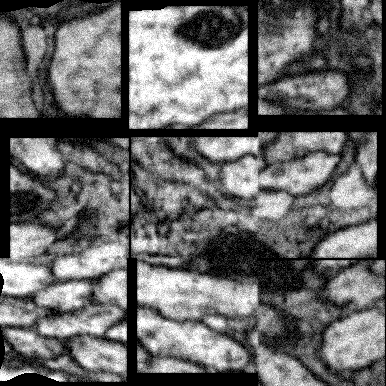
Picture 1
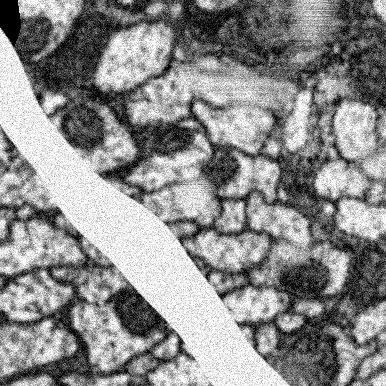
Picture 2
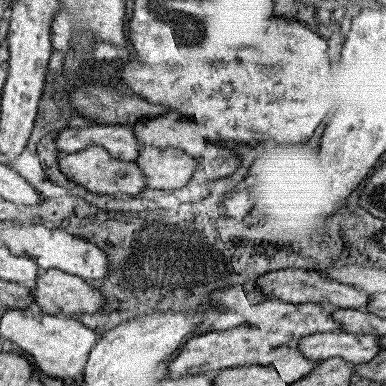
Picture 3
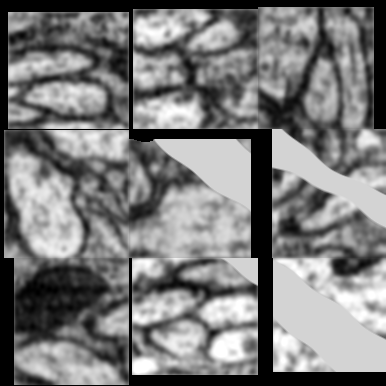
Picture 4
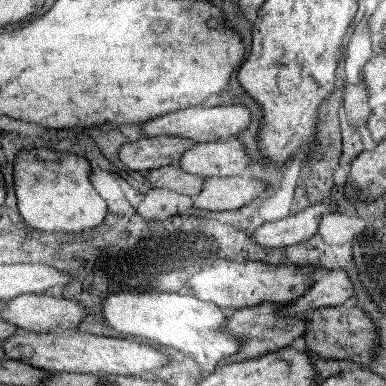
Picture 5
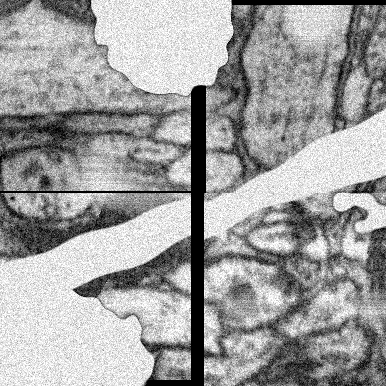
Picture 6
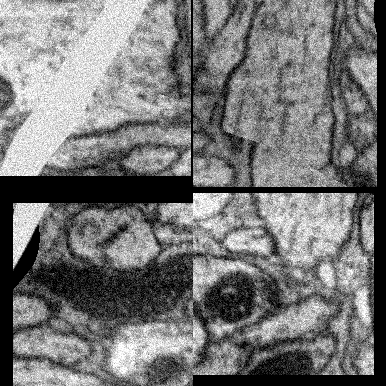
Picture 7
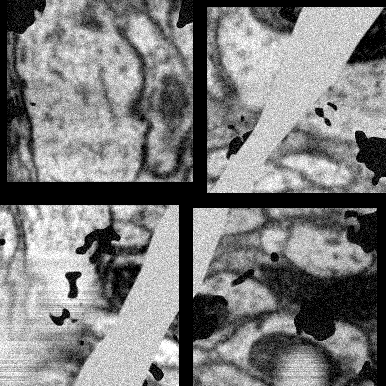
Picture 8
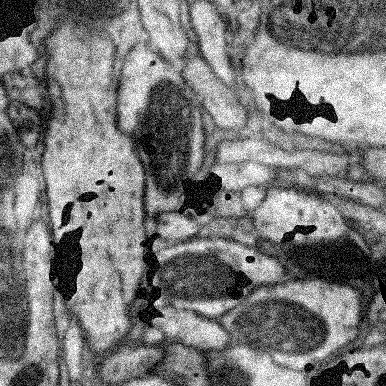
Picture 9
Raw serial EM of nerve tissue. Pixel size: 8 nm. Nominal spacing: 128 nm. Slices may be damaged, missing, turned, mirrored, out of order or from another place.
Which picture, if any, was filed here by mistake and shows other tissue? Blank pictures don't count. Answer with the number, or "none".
2

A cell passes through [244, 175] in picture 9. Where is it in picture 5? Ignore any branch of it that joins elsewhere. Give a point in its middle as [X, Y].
[224, 194]

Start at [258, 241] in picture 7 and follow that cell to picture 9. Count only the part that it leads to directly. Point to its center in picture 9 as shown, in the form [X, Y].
[176, 227]

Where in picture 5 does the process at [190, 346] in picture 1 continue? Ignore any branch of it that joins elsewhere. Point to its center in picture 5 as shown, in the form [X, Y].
[76, 353]

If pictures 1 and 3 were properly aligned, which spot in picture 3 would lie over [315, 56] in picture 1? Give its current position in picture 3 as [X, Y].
[71, 67]

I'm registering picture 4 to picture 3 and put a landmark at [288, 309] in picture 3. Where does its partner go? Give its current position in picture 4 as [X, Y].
[96, 84]

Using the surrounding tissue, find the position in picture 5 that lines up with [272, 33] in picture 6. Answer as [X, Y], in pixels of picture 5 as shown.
[267, 62]

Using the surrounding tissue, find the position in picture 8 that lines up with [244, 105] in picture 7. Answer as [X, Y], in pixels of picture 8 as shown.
[121, 83]

